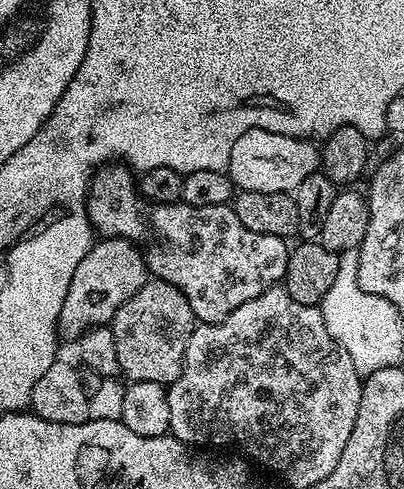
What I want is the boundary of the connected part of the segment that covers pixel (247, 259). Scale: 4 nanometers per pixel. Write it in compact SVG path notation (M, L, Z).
M102 166L93 173L85 194L89 225L101 238L129 240L137 245L145 258L145 267L156 279L179 289L189 300L194 317L203 324L217 324L234 312L243 302L259 298L269 288L284 281L290 245L280 236L255 234L235 218L229 204L223 206L191 206L184 202L154 204L146 200L134 173L128 167Z

